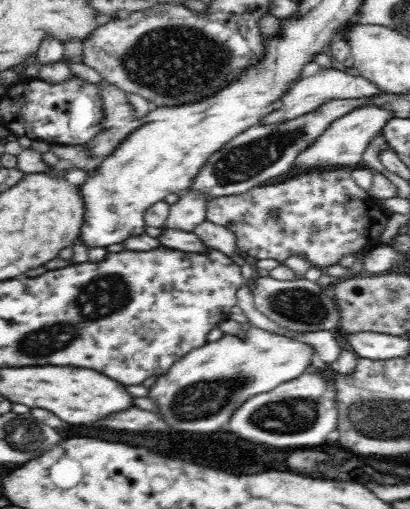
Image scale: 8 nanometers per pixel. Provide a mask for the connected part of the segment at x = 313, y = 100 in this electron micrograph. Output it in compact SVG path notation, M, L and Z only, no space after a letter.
M315 66L290 87L287 99L293 99L293 101L287 101L287 105L283 109L277 109L277 111L273 111L273 113L264 117L262 124L271 125L271 123L283 123L283 121L295 119L299 115L315 111L315 109L321 107L321 105L325 105L325 103L329 103L331 100L363 99L373 96L384 96L385 94L393 93L383 91L364 77L350 75L345 70L339 70L334 67Z

